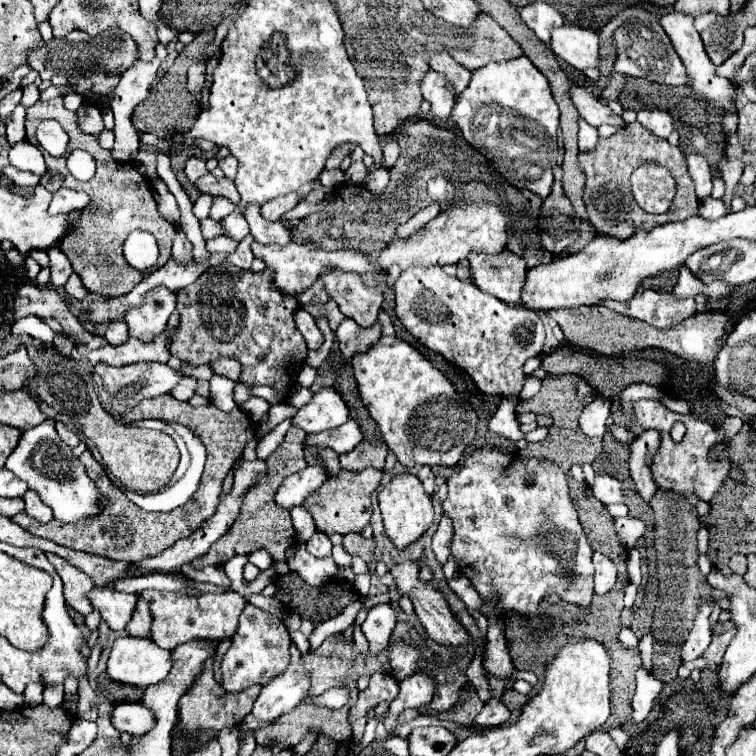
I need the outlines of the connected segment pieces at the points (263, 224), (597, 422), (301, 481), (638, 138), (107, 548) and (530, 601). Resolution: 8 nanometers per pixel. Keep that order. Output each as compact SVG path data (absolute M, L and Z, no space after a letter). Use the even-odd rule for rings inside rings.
M248 207L246 211L246 221L250 225L250 233L258 243L270 245L270 243L278 243L278 245L288 245L292 243L292 237L288 233L288 229L284 227L282 221L266 221L260 215L260 207Z
M594 399L590 405L584 407L580 415L580 429L588 437L604 437L608 415L610 415L610 401Z
M308 465L306 469L284 479L284 483L276 493L276 503L284 509L292 509L300 505L306 497L310 497L314 491L318 491L328 479L330 479L330 473L326 467Z
M638 121L630 123L624 127L624 131L618 131L616 135L608 139L600 139L598 147L588 153L580 153L580 169L586 173L586 187L584 187L584 203L588 209L588 219L596 227L596 231L616 237L620 241L630 239L638 231L652 231L660 223L670 223L678 219L688 219L692 215L698 215L700 209L700 199L696 197L694 191L694 181L690 177L686 157L684 153L670 145L666 139L658 139L642 127ZM644 161L656 161L660 165L670 165L676 167L676 183L678 183L678 193L674 199L674 205L668 213L664 215L650 215L646 213L634 199L632 189L630 189L630 175L636 169L638 163Z
M160 395L156 399L146 399L144 403L136 405L136 409L128 411L126 417L130 423L144 421L144 419L162 419L162 421L178 421L182 425L196 429L202 443L206 443L208 459L206 459L200 487L198 487L196 495L192 497L192 501L188 501L186 505L182 505L174 511L168 511L168 513L148 513L148 511L140 509L138 505L134 505L108 479L102 465L86 449L78 459L86 467L88 477L94 481L94 485L98 487L98 493L100 493L100 511L94 517L84 519L84 521L76 521L76 523L62 523L56 519L52 519L50 523L36 523L36 519L28 517L22 511L22 513L14 515L12 521L18 523L28 533L50 539L58 545L64 545L64 547L70 547L76 551L84 551L84 553L96 553L96 555L110 557L110 559L124 559L124 561L140 561L144 557L154 557L160 551L164 551L166 547L170 547L174 541L192 535L204 521L208 521L218 509L222 481L230 473L232 465L242 457L244 445L254 437L256 423L238 407L234 407L228 413L220 411L212 403L208 403L204 407L192 407L188 401L178 401L172 395Z
M478 449L466 461L464 467L448 481L448 497L442 503L444 515L454 521L452 555L458 561L460 573L468 575L472 585L482 597L490 597L496 603L500 617L518 611L520 615L536 621L540 617L538 605L544 595L556 593L562 601L582 605L588 609L594 597L594 567L592 547L578 521L578 513L568 495L568 481L564 471L548 461L522 461L518 455L502 453L498 449ZM528 477L536 477L532 485L526 485Z

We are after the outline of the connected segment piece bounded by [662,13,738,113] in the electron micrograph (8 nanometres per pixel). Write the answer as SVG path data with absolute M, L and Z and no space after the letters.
M668 13L668 15L662 15L662 27L668 33L676 53L680 55L680 59L682 59L686 71L688 71L688 87L692 87L710 105L714 105L722 111L728 111L728 113L736 113L738 111L736 109L736 87L728 79L716 75L716 65L712 63L712 59L704 51L704 43L700 39L700 33L694 29L694 19L688 17L688 15Z

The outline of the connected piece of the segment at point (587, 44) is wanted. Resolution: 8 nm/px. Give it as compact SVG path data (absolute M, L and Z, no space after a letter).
M576 25L558 27L556 31L552 31L550 47L562 61L578 71L598 67L600 63L600 41L598 33L592 29Z

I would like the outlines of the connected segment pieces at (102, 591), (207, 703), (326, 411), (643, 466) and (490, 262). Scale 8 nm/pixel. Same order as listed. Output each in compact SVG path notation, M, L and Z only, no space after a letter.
M94 587L90 591L92 605L100 611L102 619L112 631L124 631L136 611L136 595L118 593L110 587Z
M216 651L206 659L202 671L196 675L190 689L180 699L180 727L184 733L196 731L196 729L212 729L220 731L222 727L238 725L254 707L254 701L262 687L254 685L254 689L246 689L244 693L228 693L222 689L222 685L214 679L214 659Z
M332 387L320 389L308 405L298 409L292 423L310 433L320 433L330 427L338 427L350 419L348 405L342 401L340 393Z
M648 429L630 445L630 473L636 483L638 493L644 501L650 501L657 490L652 478L650 464L656 449L660 447L660 431Z
M504 251L500 255L472 253L468 255L468 261L472 269L472 281L480 291L494 295L508 305L522 303L522 287L528 271L524 259Z

